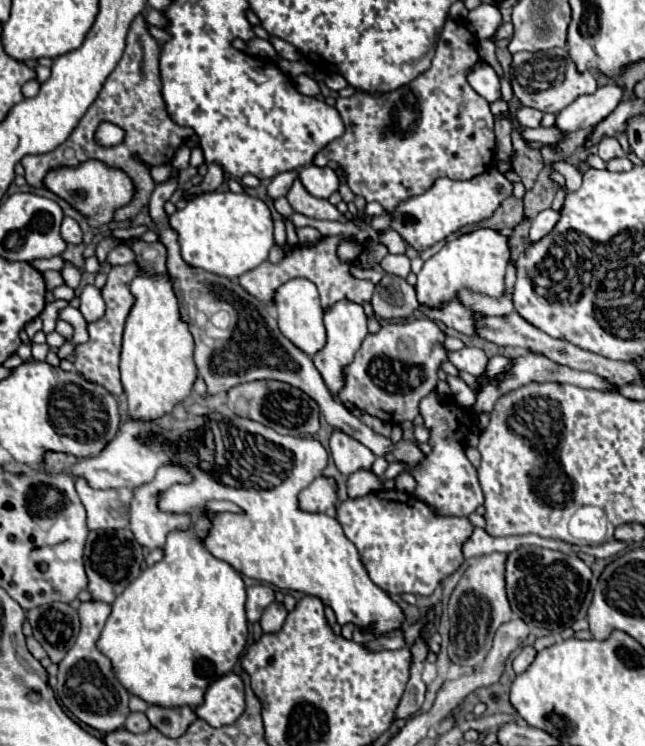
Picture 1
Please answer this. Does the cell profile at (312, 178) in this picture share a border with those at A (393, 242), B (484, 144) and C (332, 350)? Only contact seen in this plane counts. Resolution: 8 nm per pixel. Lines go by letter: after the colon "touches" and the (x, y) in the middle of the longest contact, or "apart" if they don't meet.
A: apart
B: touches (318, 165)
C: apart

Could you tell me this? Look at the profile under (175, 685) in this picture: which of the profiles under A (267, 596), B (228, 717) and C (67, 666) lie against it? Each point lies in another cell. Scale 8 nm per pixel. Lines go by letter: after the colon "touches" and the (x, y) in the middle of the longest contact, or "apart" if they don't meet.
A: touches (244, 606)
B: touches (208, 687)
C: touches (108, 657)

